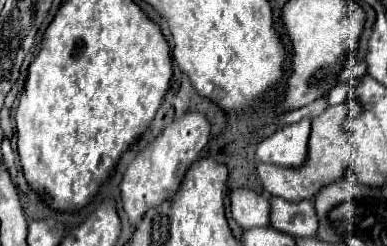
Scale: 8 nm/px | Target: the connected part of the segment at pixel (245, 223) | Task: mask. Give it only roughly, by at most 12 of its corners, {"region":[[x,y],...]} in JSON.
{"region":[[231,189],[231,213],[241,229],[269,225],[269,199]]}

